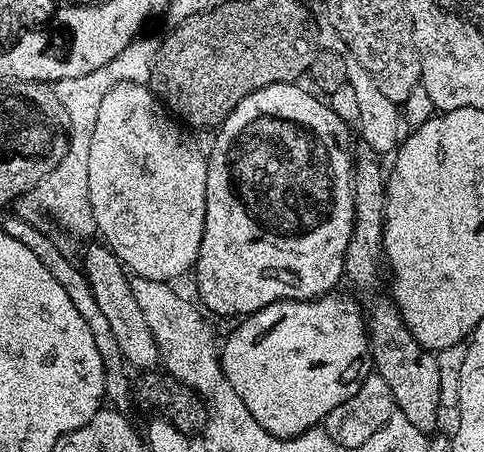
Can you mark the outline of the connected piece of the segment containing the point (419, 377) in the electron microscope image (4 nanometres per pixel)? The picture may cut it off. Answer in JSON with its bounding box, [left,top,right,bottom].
[346,141,440,436]

